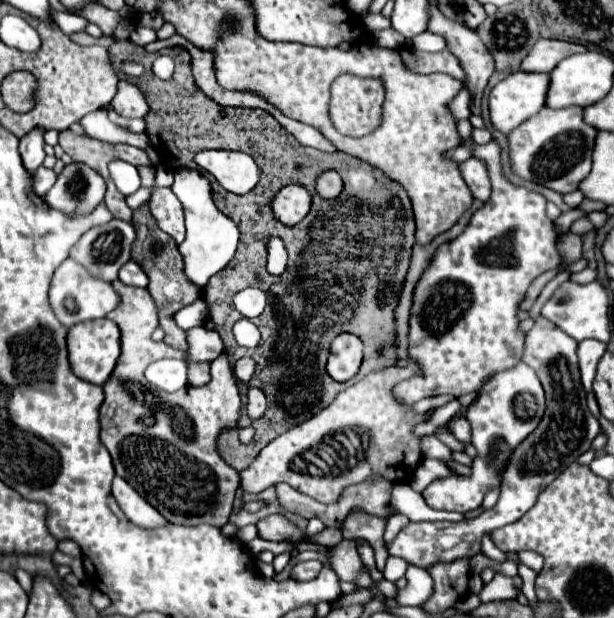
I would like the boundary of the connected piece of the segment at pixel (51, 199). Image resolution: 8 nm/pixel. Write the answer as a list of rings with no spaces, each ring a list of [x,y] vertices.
[[[72,162],[58,174],[56,184],[44,200],[62,212],[88,214],[102,202],[104,192],[106,184],[98,172],[86,164]]]

